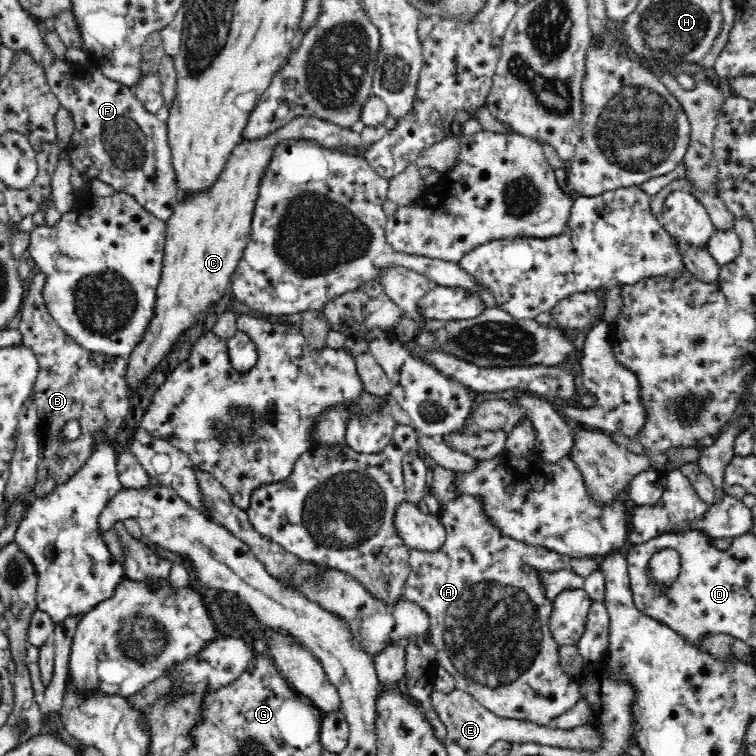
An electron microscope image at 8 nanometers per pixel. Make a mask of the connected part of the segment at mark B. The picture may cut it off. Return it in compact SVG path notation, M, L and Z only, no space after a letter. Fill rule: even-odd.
M41 273L26 281L24 298L20 306L20 334L22 343L32 347L38 357L40 371L31 399L37 408L37 438L39 439L39 465L36 498L50 496L58 486L88 462L94 452L96 440L103 436L107 442L116 438L124 418L130 410L128 390L124 380L128 360L124 356L94 353L69 337L50 316L42 299L45 277ZM70 420L77 420L81 433L74 440L66 439L64 428Z

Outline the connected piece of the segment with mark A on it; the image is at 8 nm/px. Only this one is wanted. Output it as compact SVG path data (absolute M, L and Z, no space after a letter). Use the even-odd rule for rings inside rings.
M464 494L450 499L447 503L445 507L439 509L439 513L437 514L445 530L444 542L440 545L440 548L431 551L418 549L416 547L408 548L409 571L401 592L408 600L414 601L424 607L426 613L430 615L430 634L432 635L432 645L437 650L438 664L444 667L454 677L456 688L470 693L476 700L480 701L485 708L488 708L490 712L493 712L493 714L497 716L502 716L503 718L518 718L519 720L534 722L540 726L546 726L556 718L556 716L565 714L568 710L574 708L582 698L582 694L580 694L580 682L574 678L574 676L568 674L567 671L563 669L563 666L560 665L559 646L558 643L556 643L556 639L552 637L549 625L553 611L553 600L549 599L547 594L544 593L546 589L544 589L544 583L542 581L544 573L555 573L560 572L560 570L570 569L571 558L541 546L532 546L525 542L512 540L500 534L500 531L494 528L493 524L488 522L488 519L484 513L482 513L482 505L480 505L476 497ZM524 563L531 566L531 570L528 573L521 569L521 564Z

